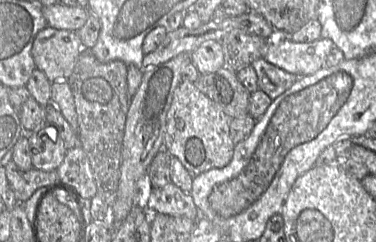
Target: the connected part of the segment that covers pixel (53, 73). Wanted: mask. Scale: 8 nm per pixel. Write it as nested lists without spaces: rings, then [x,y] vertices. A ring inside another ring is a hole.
[[[47,25],[37,33],[31,54],[36,67],[53,83],[68,79],[82,49],[76,31],[55,29]]]

